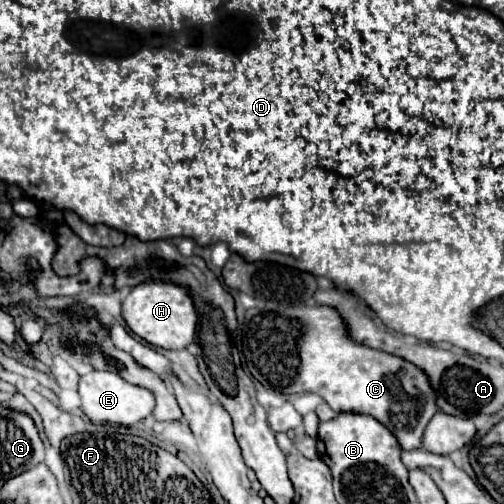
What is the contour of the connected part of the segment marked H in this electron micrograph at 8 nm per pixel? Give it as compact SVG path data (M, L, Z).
M149 281L135 285L123 301L123 317L129 329L147 343L163 349L185 349L195 339L197 309L189 291L175 283Z

